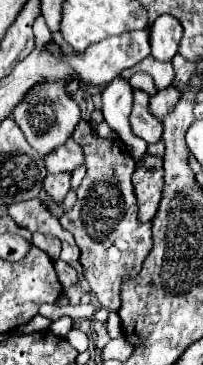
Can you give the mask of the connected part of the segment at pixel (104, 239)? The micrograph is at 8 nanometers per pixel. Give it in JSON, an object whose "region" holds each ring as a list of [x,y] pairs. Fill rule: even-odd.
{"region":[[[83,120],[77,124],[73,140],[85,150],[87,174],[77,188],[77,204],[71,212],[63,214],[59,222],[75,236],[81,250],[79,262],[83,266],[83,276],[89,282],[91,292],[97,296],[99,306],[109,308],[109,312],[117,312],[121,306],[121,278],[125,278],[129,272],[137,274],[151,250],[151,222],[139,222],[137,218],[137,198],[133,190],[135,162],[125,152],[123,144],[95,136],[93,130],[83,124]],[[113,148],[117,150],[117,156],[111,154]]]}

